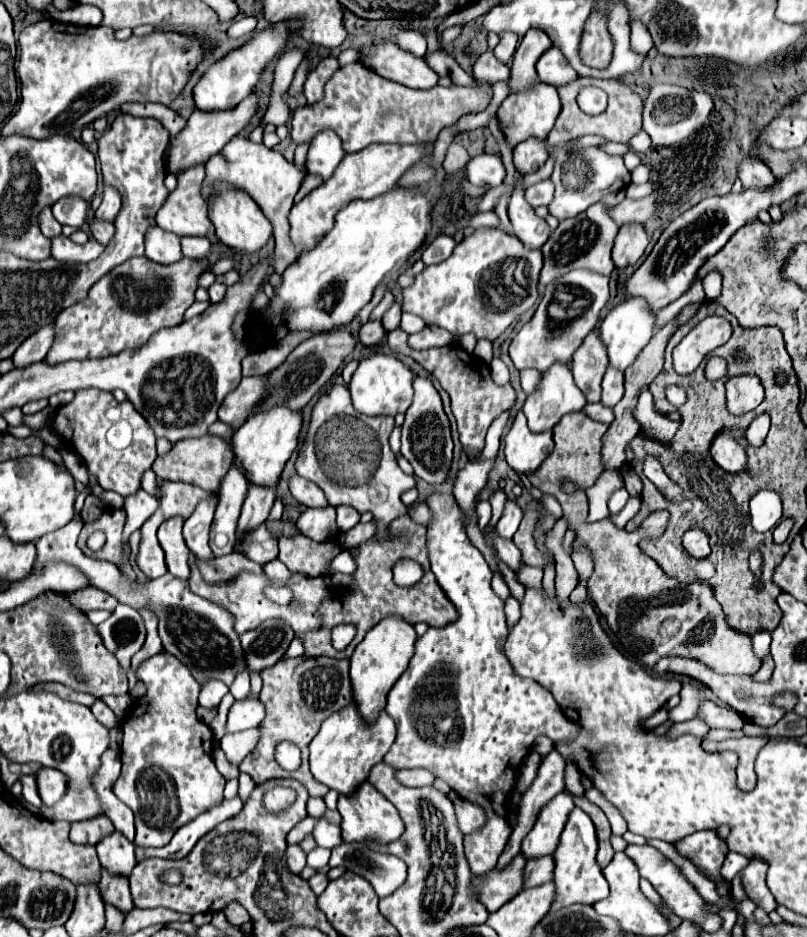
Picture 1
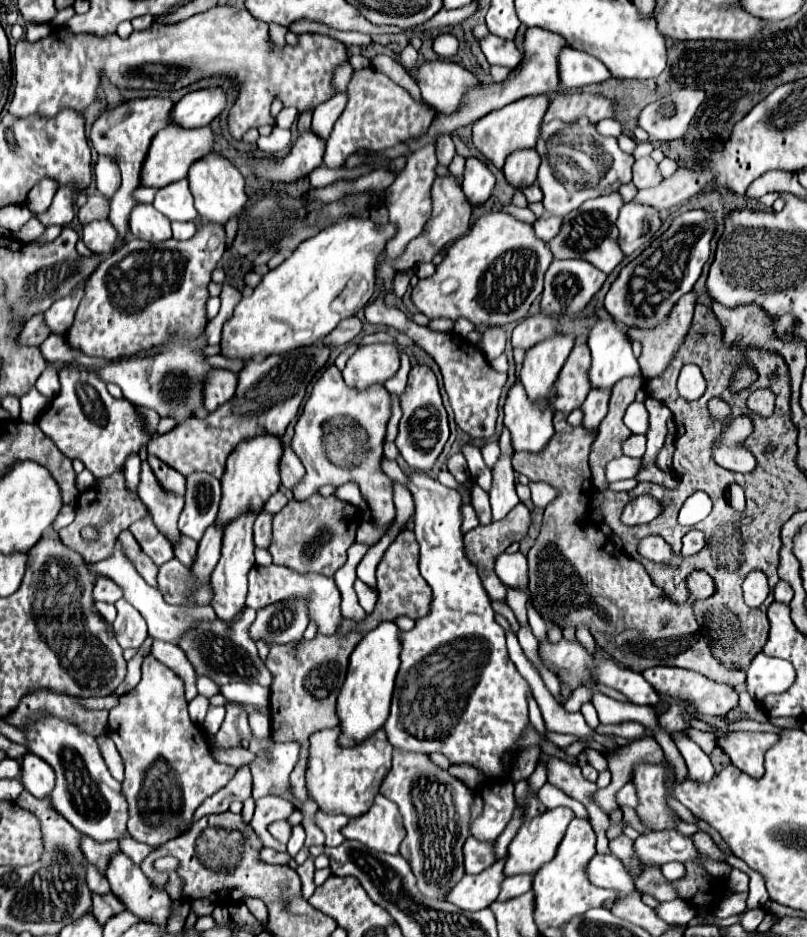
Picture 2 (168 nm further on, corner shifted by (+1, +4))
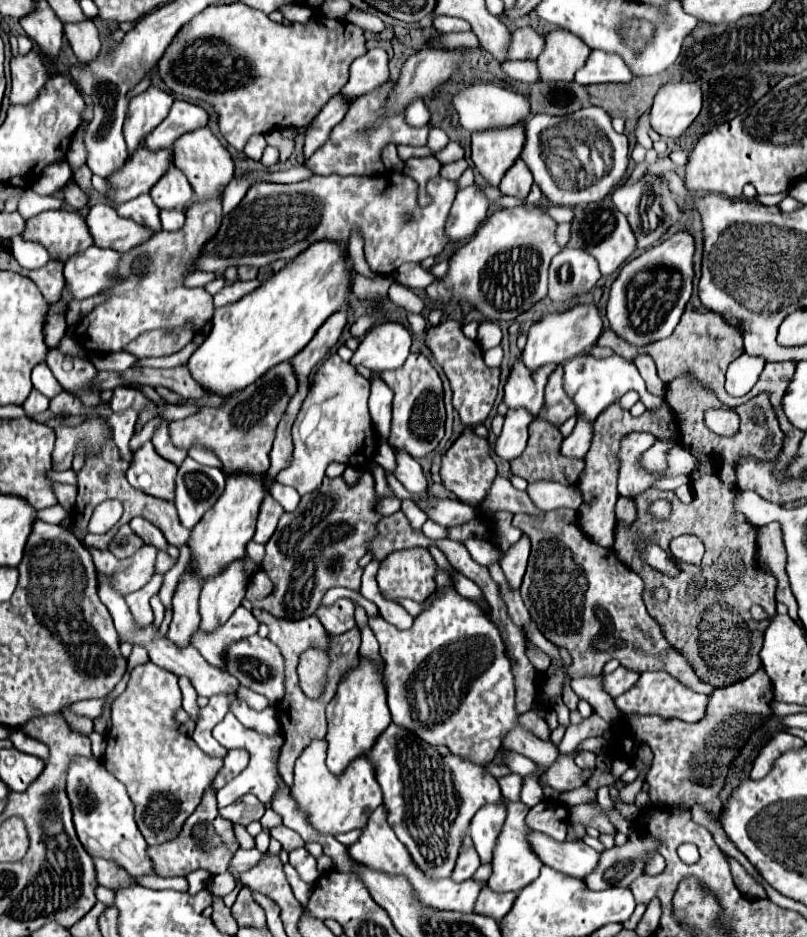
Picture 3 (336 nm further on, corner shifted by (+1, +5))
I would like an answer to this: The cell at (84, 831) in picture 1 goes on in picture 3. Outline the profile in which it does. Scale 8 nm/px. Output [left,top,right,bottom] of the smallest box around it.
[94,858,136,890]

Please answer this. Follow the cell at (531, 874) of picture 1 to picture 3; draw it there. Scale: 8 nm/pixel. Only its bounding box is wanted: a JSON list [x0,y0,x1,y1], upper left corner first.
[474,886,516,920]

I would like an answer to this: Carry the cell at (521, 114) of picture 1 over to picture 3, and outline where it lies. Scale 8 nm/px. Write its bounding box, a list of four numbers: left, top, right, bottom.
[472,124,526,188]

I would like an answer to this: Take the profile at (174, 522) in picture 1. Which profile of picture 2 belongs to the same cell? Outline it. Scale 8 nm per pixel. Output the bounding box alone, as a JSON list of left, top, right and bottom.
[138,463,184,545]

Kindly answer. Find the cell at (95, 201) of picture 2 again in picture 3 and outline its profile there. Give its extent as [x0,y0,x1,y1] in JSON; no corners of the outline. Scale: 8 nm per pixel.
[62,180,88,210]

